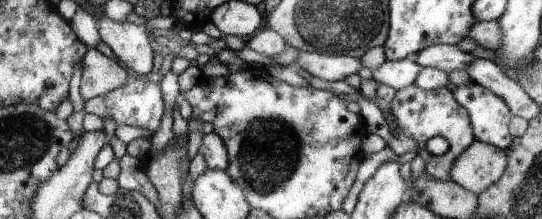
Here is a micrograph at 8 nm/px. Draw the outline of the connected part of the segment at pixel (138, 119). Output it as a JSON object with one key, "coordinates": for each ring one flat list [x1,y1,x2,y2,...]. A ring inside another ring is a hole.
{"coordinates":[[129,73,127,82,118,89,107,93,105,96,89,99,84,102,84,111,87,114,94,114,102,117,110,117,116,121,117,125,133,125,140,129,148,129,153,132,148,139,152,143,154,133,159,130,164,115,165,106,163,105,160,82,156,78,134,75]]}

